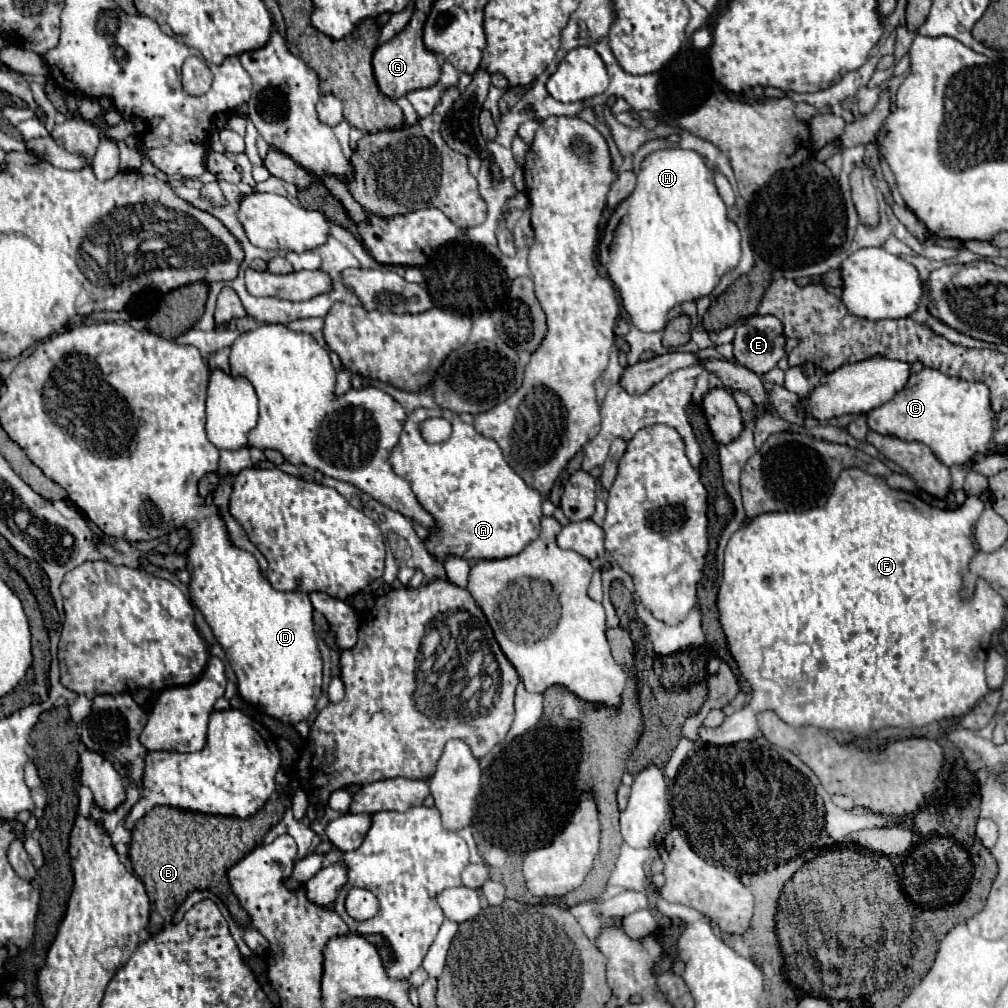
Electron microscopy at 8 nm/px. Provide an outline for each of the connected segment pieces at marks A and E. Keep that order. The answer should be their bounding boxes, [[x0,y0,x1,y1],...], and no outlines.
[[391,408,543,560],[733,316,785,376]]

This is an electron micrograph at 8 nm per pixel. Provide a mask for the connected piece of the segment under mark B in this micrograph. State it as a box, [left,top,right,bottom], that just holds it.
[129,798,289,934]

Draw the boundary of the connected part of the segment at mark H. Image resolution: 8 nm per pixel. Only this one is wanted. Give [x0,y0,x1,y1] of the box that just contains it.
[599,148,739,332]

